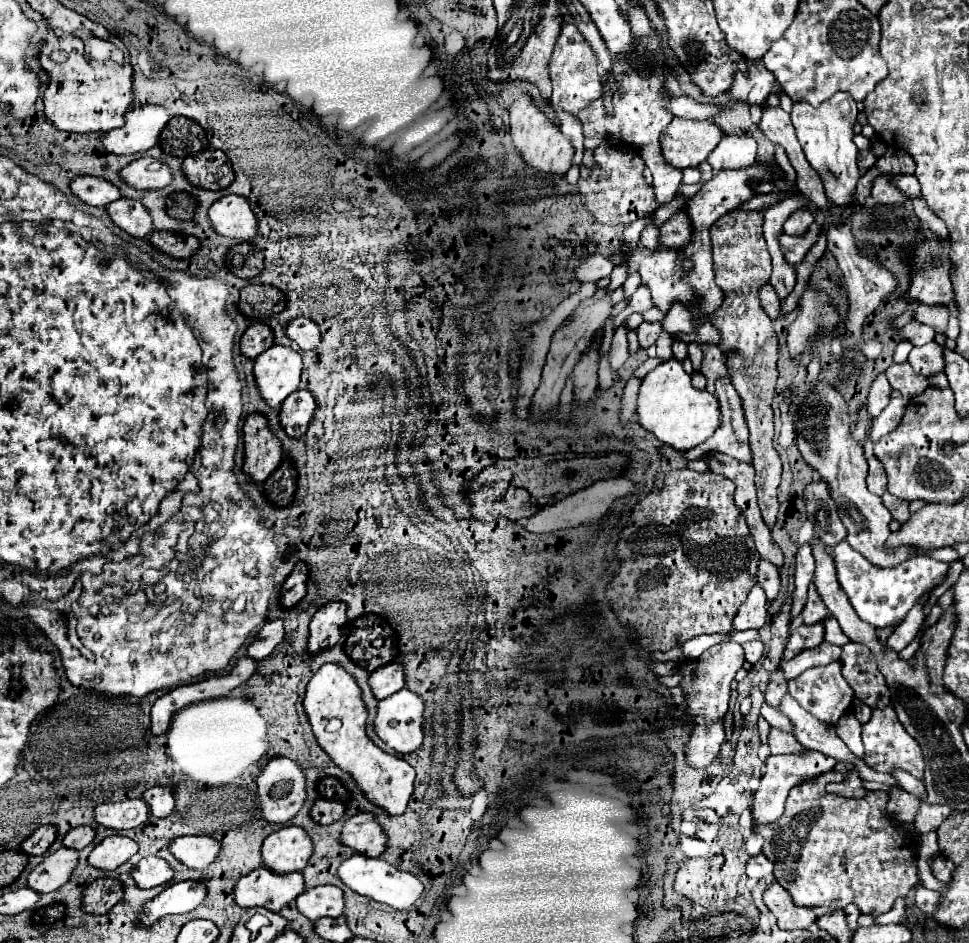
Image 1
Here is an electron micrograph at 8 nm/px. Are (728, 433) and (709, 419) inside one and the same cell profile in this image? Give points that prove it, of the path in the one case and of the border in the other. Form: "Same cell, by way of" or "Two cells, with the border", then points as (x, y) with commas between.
Two cells, with the border (691, 450), (698, 447), (707, 438), (710, 438), (715, 433), (715, 430), (720, 428), (721, 409), (719, 401), (714, 394)

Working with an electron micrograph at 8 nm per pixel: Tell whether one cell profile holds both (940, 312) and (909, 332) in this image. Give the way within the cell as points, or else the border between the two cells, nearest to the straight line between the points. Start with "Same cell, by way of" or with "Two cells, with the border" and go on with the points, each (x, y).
Two cells, with the border (914, 319), (921, 322), (921, 324), (928, 324), (929, 326), (933, 326), (933, 328), (935, 328), (935, 330), (938, 333)

